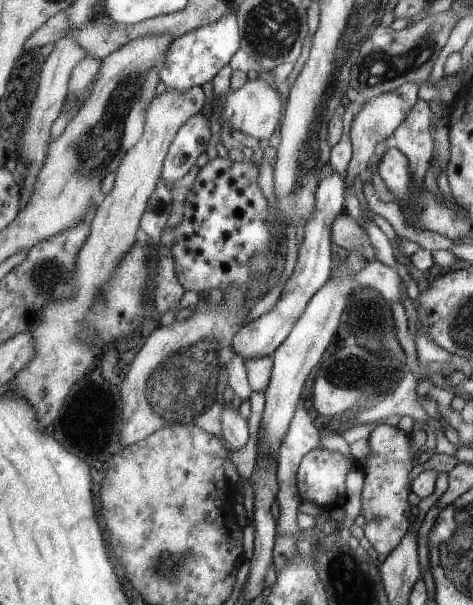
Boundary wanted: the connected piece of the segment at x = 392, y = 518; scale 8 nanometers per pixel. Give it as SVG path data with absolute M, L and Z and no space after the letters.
M376 426L368 436L369 452L361 463L359 470L363 472L361 489L361 510L365 524L364 538L369 541L373 552L389 554L400 544L407 526L409 526L409 472L417 464L411 456L409 444L411 438L396 426Z

